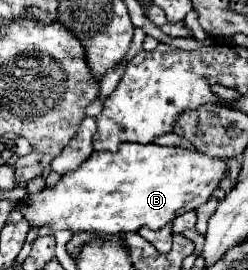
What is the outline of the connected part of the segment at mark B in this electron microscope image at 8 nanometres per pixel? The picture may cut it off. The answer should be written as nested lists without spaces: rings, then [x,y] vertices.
[[[121,143],[117,153],[111,151],[93,151],[87,161],[81,163],[75,171],[69,171],[61,175],[61,179],[41,189],[35,195],[27,195],[25,199],[19,199],[17,203],[23,203],[23,217],[29,223],[29,227],[43,227],[49,225],[49,229],[67,229],[73,233],[79,231],[101,231],[101,233],[129,233],[139,231],[139,227],[149,229],[161,229],[175,217],[197,209],[203,205],[211,193],[219,187],[219,181],[225,177],[227,165],[219,157],[209,157],[201,151],[187,151],[181,147],[161,147],[155,143],[141,145],[141,143]]]

